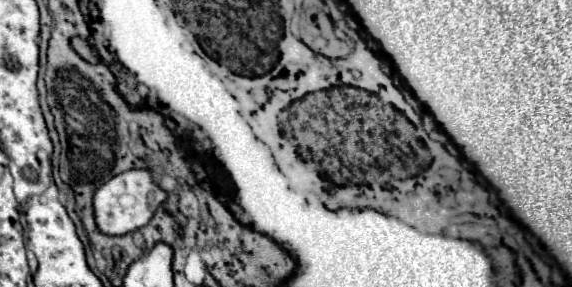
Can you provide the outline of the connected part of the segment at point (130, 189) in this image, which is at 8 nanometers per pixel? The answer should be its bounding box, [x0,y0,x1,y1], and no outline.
[93,168,167,234]

